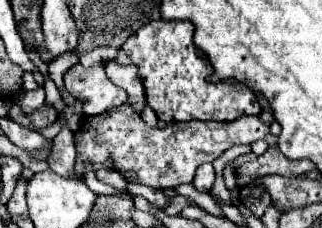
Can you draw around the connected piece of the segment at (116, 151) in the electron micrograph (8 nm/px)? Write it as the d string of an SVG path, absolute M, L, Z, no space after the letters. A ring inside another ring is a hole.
M123 105L115 111L103 115L85 117L81 129L75 133L77 161L75 173L85 175L87 165L93 165L93 171L113 169L121 175L133 173L135 181L149 185L153 189L173 189L183 183L191 183L195 171L201 163L213 163L223 151L233 145L251 145L263 139L269 133L269 127L259 121L259 117L241 117L231 123L219 121L187 121L171 123L163 129L149 127L143 119L129 107Z

